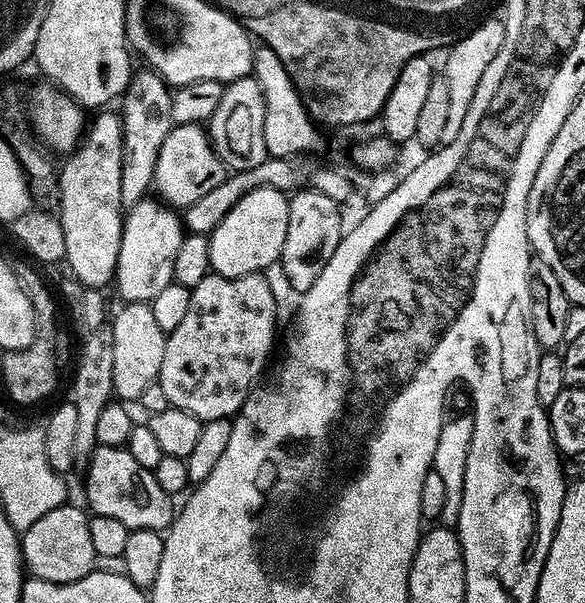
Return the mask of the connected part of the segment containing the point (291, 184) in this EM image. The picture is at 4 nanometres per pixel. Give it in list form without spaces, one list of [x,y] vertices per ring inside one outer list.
[[[297,154],[289,158],[272,158],[268,157],[256,168],[247,170],[234,171],[228,177],[213,188],[210,192],[205,192],[200,200],[186,207],[183,212],[184,227],[188,233],[210,235],[215,230],[217,224],[224,219],[230,208],[237,204],[241,196],[248,194],[258,187],[268,186],[277,188],[285,195],[302,190],[308,185],[311,173],[317,168],[317,162],[311,159],[307,154]]]

